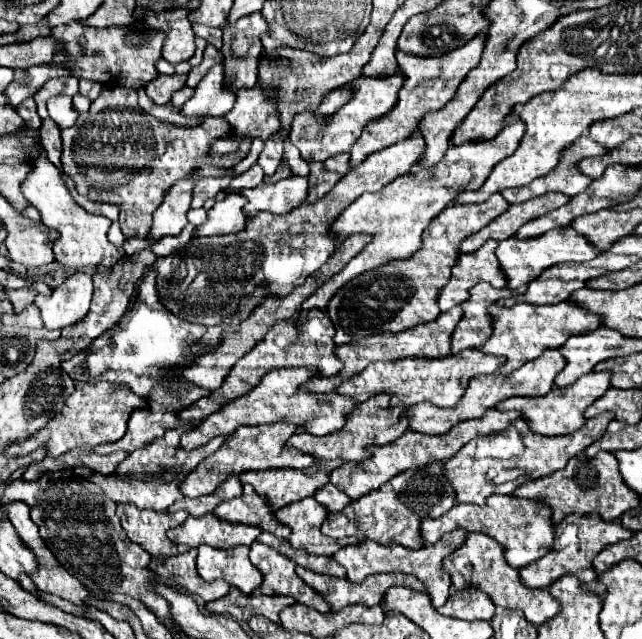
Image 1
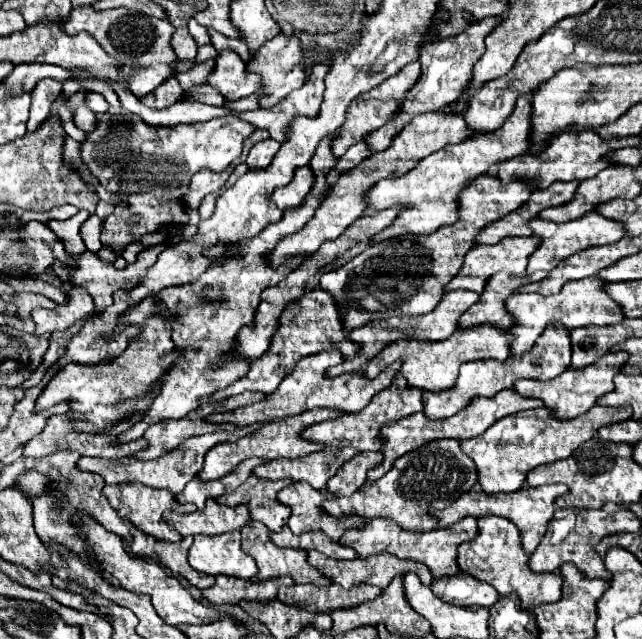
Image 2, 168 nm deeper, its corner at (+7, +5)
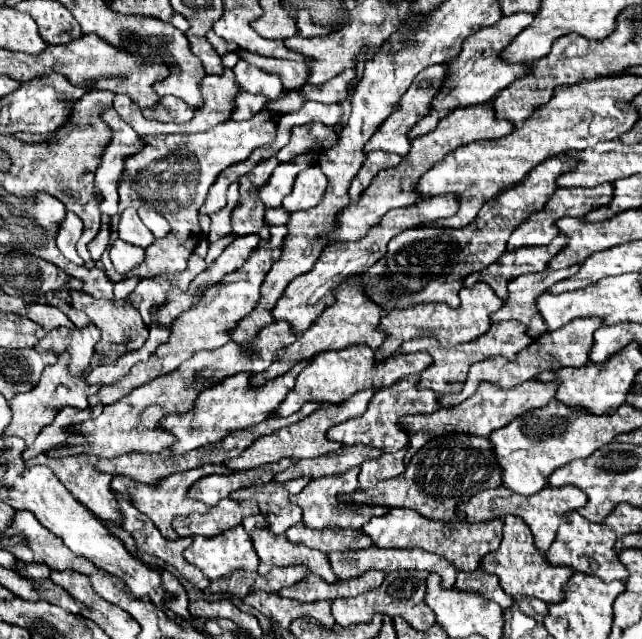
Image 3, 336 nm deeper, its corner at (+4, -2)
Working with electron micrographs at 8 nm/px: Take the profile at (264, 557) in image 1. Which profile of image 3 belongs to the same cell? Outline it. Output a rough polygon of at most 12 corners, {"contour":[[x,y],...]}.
{"contour":[[263,514],[243,518],[259,574],[275,566],[305,564],[327,582],[335,582],[327,554],[271,534]]}

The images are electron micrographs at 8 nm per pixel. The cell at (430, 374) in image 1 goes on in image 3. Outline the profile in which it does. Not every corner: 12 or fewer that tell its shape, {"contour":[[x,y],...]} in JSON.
{"contour":[[497,322],[477,340],[425,348],[419,388],[459,394],[471,364],[513,360],[533,340],[521,322]]}

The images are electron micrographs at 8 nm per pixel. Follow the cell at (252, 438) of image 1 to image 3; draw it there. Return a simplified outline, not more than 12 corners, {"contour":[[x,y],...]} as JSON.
{"contour":[[375,390],[257,438],[229,470],[281,458],[317,458],[341,448],[327,430],[361,416]]}

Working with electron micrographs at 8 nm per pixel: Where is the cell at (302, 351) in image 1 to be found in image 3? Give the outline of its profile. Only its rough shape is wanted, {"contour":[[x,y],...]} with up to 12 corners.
{"contour":[[357,278],[337,302],[281,350],[253,386],[285,374],[325,350],[369,344],[377,350],[381,306]]}

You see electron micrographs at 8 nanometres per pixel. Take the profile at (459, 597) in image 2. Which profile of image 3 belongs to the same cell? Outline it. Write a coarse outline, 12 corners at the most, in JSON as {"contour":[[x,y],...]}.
{"contour":[[485,570],[459,572],[455,588],[511,608],[513,598]]}

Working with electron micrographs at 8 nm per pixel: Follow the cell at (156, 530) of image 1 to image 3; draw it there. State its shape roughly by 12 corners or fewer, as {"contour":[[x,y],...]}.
{"contour":[[207,464],[147,486],[115,476],[111,492],[131,494],[163,538],[179,538],[171,522],[203,504],[187,490],[203,476],[231,470]]}

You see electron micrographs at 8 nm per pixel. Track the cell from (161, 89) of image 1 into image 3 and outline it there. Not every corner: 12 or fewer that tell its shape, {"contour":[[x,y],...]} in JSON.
{"contour":[[163,96],[147,116],[159,122],[189,122],[195,108]]}

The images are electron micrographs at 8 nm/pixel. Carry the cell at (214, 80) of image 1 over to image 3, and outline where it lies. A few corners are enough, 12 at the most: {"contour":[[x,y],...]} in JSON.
{"contour":[[239,60],[233,68],[243,92],[271,100],[283,92],[277,74]]}

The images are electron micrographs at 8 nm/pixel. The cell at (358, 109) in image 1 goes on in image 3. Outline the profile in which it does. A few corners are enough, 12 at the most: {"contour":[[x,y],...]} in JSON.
{"contour":[[447,64],[423,70],[365,152],[407,156],[409,132],[447,82]]}

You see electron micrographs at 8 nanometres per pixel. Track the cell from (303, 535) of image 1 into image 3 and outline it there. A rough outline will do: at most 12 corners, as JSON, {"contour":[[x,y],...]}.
{"contour":[[359,474],[311,480],[291,502],[309,528],[361,528],[383,506],[339,500],[343,484]]}

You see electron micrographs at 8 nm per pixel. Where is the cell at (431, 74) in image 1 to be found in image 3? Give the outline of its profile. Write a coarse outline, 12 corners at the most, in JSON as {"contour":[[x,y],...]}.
{"contour":[[535,14],[503,16],[449,62],[449,80],[411,138],[453,108],[489,102],[531,72],[501,52]]}

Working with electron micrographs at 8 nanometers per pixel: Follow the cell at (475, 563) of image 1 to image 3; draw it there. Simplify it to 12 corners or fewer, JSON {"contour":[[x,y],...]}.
{"contour":[[519,516],[481,560],[515,600],[563,600],[573,570],[547,566]]}

